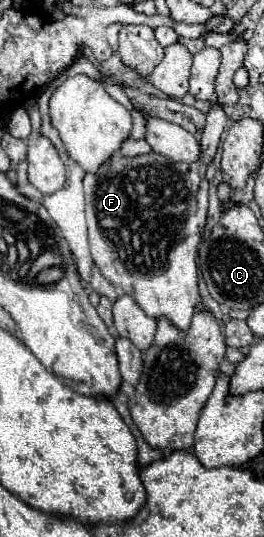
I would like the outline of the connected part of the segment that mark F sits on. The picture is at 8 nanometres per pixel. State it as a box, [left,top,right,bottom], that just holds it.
[83,105,227,329]

